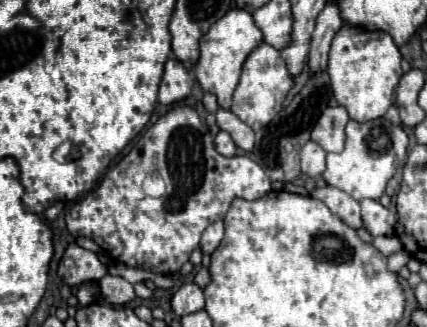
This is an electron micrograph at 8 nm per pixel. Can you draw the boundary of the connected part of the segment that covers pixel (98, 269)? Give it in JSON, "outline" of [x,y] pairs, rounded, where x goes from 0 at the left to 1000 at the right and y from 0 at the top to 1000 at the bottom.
{"outline":[[[164,746],[155,758],[136,813],[136,844],[164,875],[183,875],[206,856],[234,856],[248,838],[253,813],[234,801],[220,771],[197,765],[183,746]]]}

